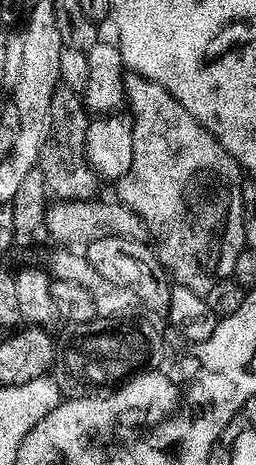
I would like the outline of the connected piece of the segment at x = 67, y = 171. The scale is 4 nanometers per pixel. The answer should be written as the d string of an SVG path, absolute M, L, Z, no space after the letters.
M59 85L51 93L51 131L43 141L37 158L37 167L43 173L50 192L60 200L92 200L98 193L99 177L94 174L85 156L85 138L90 116L82 96L70 87Z

